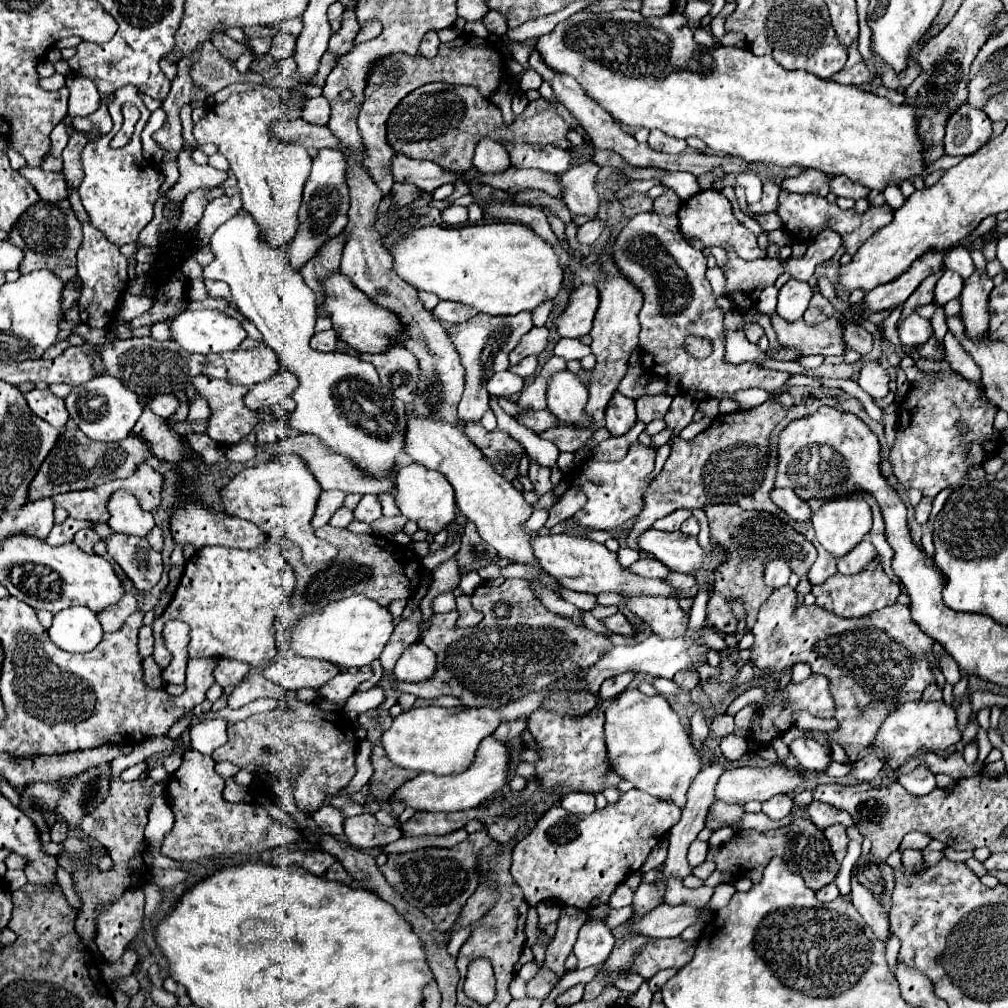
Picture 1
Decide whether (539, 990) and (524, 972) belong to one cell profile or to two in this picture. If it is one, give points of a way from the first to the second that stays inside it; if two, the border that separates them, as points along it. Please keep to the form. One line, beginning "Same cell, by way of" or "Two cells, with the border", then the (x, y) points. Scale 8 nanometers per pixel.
Two cells, with the border (526, 984), (529, 983), (531, 979), (534, 979), (537, 976), (540, 966)

